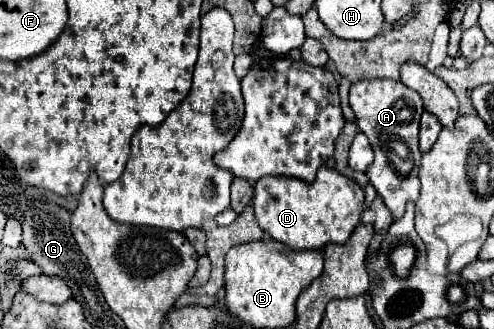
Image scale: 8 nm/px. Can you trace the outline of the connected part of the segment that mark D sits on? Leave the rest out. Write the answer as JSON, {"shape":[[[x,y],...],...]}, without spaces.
{"shape":[[[321,167],[321,171],[317,171],[317,179],[313,183],[305,183],[305,181],[293,179],[293,177],[259,179],[255,183],[253,209],[255,209],[255,219],[257,219],[259,227],[265,233],[269,233],[271,239],[287,245],[293,251],[303,251],[303,249],[321,249],[327,243],[345,243],[349,239],[351,231],[361,221],[363,199],[365,199],[365,193],[353,179],[337,173],[335,169]]]}

